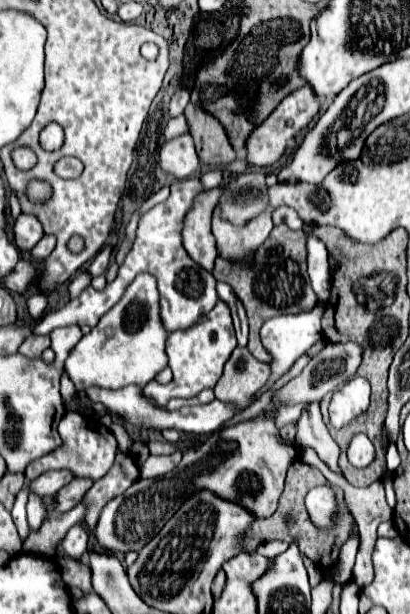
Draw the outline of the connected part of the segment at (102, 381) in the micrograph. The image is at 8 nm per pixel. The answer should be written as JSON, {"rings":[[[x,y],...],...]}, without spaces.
{"rings":[[[138,275],[126,289],[124,297],[70,351],[64,369],[76,389],[122,389],[126,385],[144,387],[148,381],[152,381],[156,373],[168,365],[168,357],[164,353],[168,333],[162,327],[158,311],[158,289],[154,275]]]}

